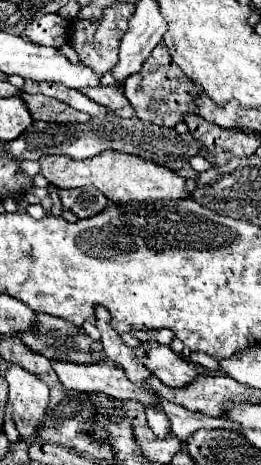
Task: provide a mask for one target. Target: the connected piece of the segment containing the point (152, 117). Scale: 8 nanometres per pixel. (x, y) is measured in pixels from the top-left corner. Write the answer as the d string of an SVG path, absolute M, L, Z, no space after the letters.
M162 41L142 64L142 70L126 78L124 94L142 122L174 128L178 122L184 122L186 114L198 114L196 100L202 94L202 88L187 78L180 67L172 62L172 56Z

